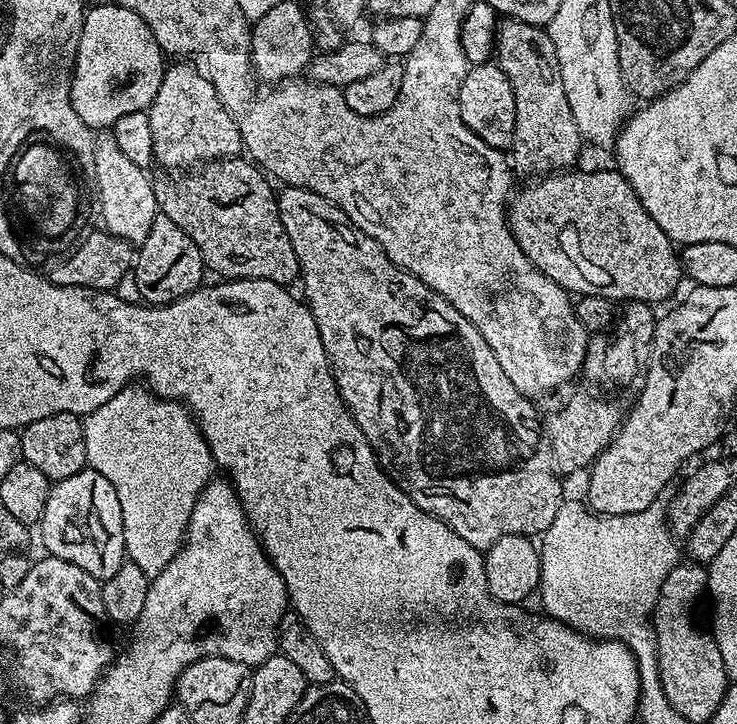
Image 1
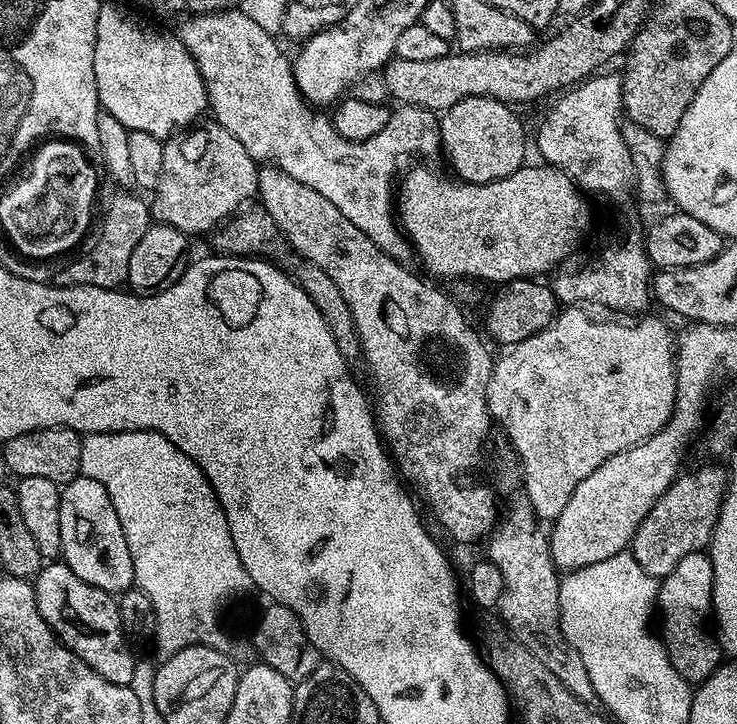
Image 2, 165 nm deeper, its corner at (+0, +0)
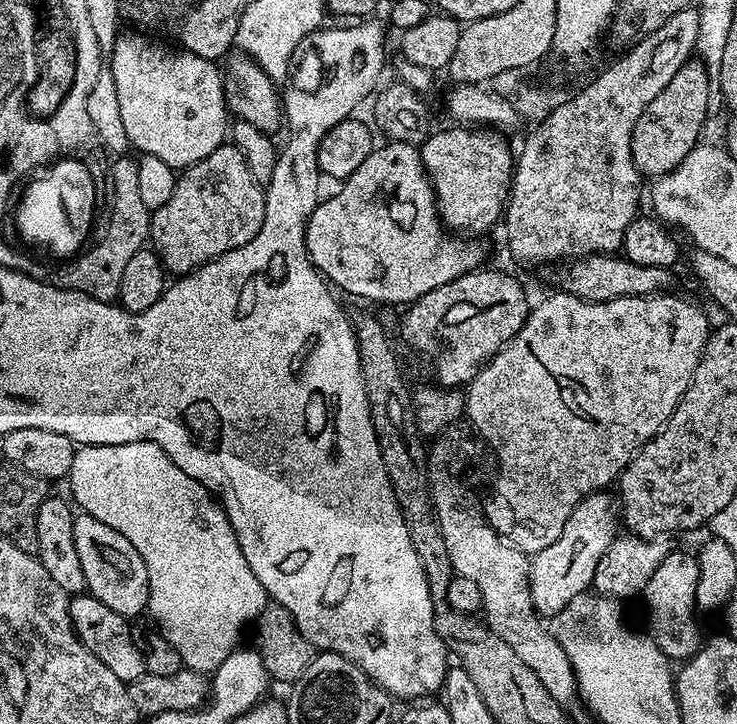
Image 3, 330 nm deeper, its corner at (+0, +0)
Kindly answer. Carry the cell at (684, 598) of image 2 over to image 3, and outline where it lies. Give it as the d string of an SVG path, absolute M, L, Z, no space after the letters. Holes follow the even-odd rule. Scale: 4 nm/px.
M672 550L659 563L642 593L644 612L648 615L647 635L651 636L652 641L658 646L658 650L662 650L662 654L667 656L669 661L686 661L694 654L698 654L700 649L702 635L700 636L700 624L696 621L698 607L695 598L698 580L697 557L692 552L690 554Z

